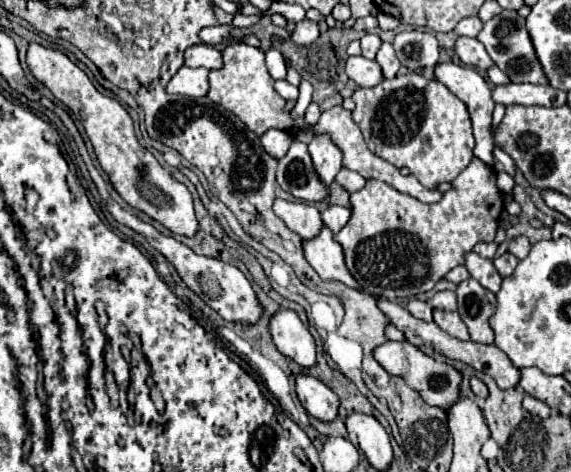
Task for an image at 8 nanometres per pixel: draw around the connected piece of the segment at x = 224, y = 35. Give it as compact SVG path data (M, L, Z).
M228 26L204 28L204 30L200 32L200 40L202 40L204 44L210 44L210 46L214 46L214 44L222 44L222 42L228 42L230 38L232 38L232 34L230 34L230 28L228 28Z

